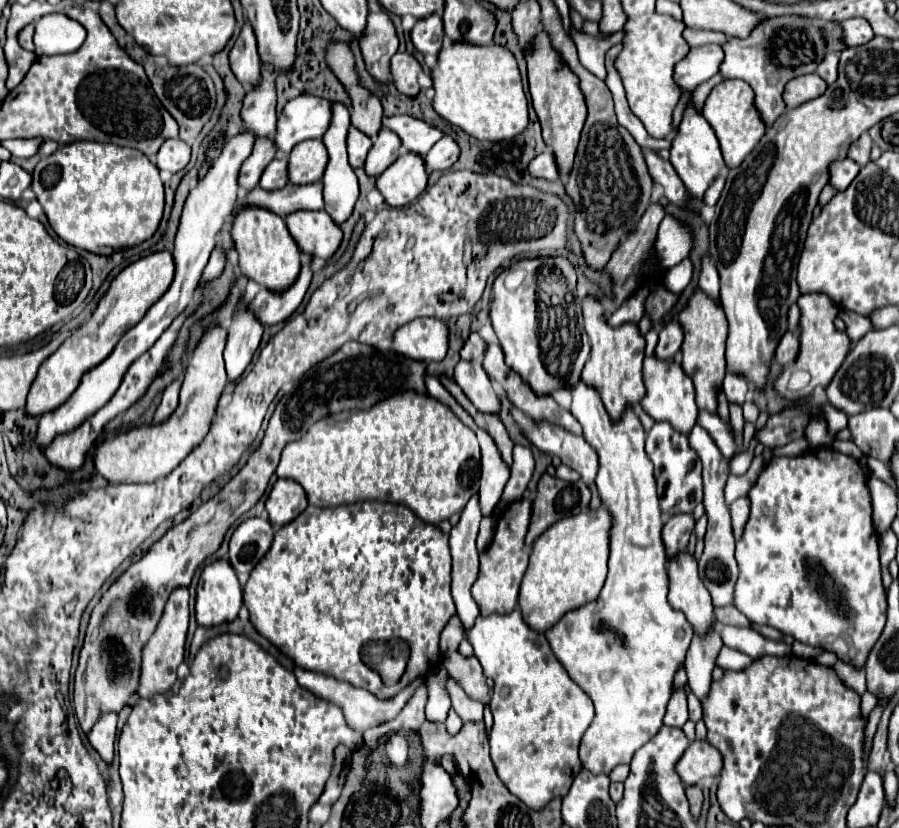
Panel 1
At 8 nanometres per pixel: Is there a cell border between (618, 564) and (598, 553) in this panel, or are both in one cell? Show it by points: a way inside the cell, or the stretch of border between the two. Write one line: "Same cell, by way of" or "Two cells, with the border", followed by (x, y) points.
Two cells, with the border (558, 622), (560, 618), (564, 617), (564, 614), (596, 600), (604, 586), (608, 573), (610, 532), (613, 526), (613, 516), (604, 506)

